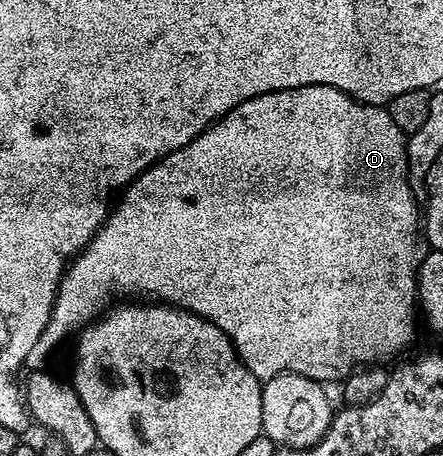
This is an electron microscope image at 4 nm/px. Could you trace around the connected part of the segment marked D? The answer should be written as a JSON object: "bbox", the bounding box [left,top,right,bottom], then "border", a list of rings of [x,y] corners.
{"bbox":[31,85,422,381],"border":[[[306,85],[298,89],[262,93],[250,101],[242,101],[242,105],[238,105],[234,109],[227,111],[222,118],[208,126],[198,137],[194,137],[190,141],[190,145],[186,145],[182,149],[170,153],[165,159],[160,160],[159,163],[154,164],[152,167],[147,167],[137,179],[133,179],[127,187],[123,188],[119,199],[120,204],[118,204],[117,207],[115,204],[115,206],[109,210],[108,218],[105,219],[104,224],[96,230],[95,237],[81,249],[79,255],[75,256],[75,258],[69,262],[64,275],[60,279],[60,288],[56,291],[56,300],[52,306],[50,321],[46,325],[46,329],[42,333],[38,345],[32,350],[31,358],[33,360],[46,358],[67,335],[69,335],[69,337],[75,336],[81,328],[93,322],[93,320],[113,302],[112,295],[116,294],[124,295],[120,297],[143,297],[148,301],[159,301],[173,307],[182,307],[185,311],[193,311],[198,317],[202,317],[206,321],[218,325],[218,329],[222,329],[222,333],[226,333],[226,337],[232,339],[232,344],[236,346],[236,351],[240,354],[240,361],[246,365],[246,369],[250,369],[250,373],[254,373],[254,377],[261,381],[270,379],[280,372],[302,374],[307,378],[317,379],[319,381],[327,381],[326,379],[337,379],[337,381],[340,381],[351,375],[353,371],[363,368],[365,365],[372,365],[380,361],[376,359],[388,359],[391,355],[398,354],[403,347],[411,345],[412,338],[416,335],[416,323],[418,327],[416,266],[420,264],[421,257],[421,252],[419,250],[416,251],[416,239],[418,243],[418,236],[422,231],[422,211],[418,206],[417,196],[414,194],[406,178],[405,132],[400,131],[398,125],[394,125],[390,113],[383,106],[370,103],[359,103],[358,100],[353,99],[352,96],[347,95],[344,91],[334,89],[330,85]]]}

